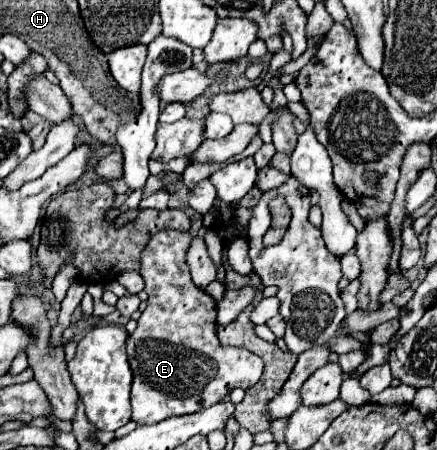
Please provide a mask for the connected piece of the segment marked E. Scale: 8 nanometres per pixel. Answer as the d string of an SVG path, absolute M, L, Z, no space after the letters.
M160 231L152 237L148 247L144 249L144 257L140 261L140 275L146 281L148 307L138 319L138 327L132 335L128 335L126 351L128 363L134 373L132 381L132 421L138 425L154 425L162 419L174 415L188 415L202 411L218 401L224 401L226 395L236 389L248 389L258 383L264 363L258 355L236 349L222 347L216 337L216 301L202 289L198 289L190 279L190 267L186 263L186 253L190 249L190 233L182 231Z

